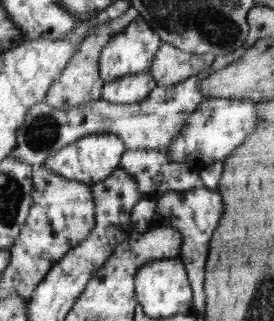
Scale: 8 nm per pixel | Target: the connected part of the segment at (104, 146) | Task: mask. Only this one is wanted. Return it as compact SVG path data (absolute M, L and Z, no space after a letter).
M108 133L88 135L77 142L62 147L53 157L46 159L43 164L52 172L64 176L69 180L89 184L90 186L110 178L113 172L120 167L122 154L125 153L125 144L117 136Z

